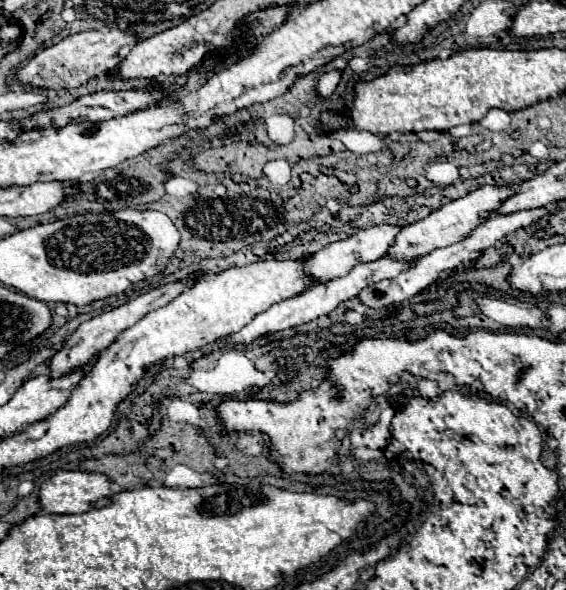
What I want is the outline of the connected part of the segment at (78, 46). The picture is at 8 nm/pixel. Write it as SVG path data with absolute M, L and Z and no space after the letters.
M102 28L102 30L86 30L64 38L62 42L42 50L36 54L26 66L22 66L16 76L36 88L78 88L86 84L90 78L108 74L118 66L118 60L124 60L132 48L138 44L140 34L134 30L120 30L120 28Z

